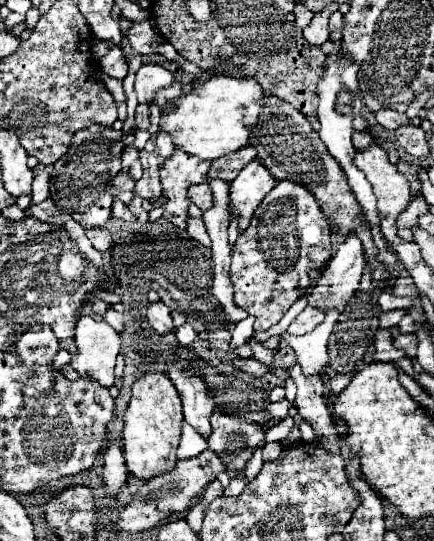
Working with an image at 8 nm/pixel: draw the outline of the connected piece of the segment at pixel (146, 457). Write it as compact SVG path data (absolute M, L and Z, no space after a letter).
M152 372L138 378L132 384L132 396L128 402L128 410L124 416L124 430L122 430L126 466L132 476L140 480L150 480L154 478L154 474L164 474L174 468L182 422L184 422L182 402L168 374Z

